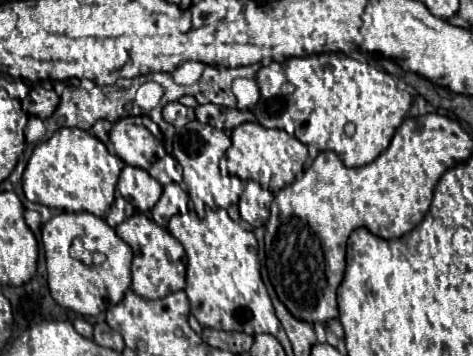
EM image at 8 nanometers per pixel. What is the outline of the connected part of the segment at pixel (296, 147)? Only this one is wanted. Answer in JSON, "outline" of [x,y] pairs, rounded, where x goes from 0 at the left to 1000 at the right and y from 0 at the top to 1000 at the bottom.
{"outline":[[[516,343],[490,365],[490,410],[478,427],[482,483],[507,506],[537,506],[556,528],[584,545],[600,522],[617,517],[643,478],[651,447],[651,413],[626,382],[600,365],[567,365],[545,343]]]}

